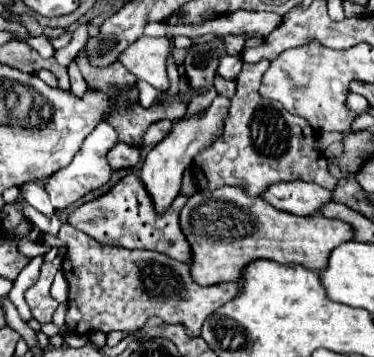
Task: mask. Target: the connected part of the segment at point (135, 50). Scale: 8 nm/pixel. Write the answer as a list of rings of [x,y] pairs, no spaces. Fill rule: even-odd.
[[[141,36],[125,52],[121,52],[119,62],[139,80],[149,82],[157,90],[165,90],[169,86],[165,70],[167,54],[169,54],[169,38]]]

